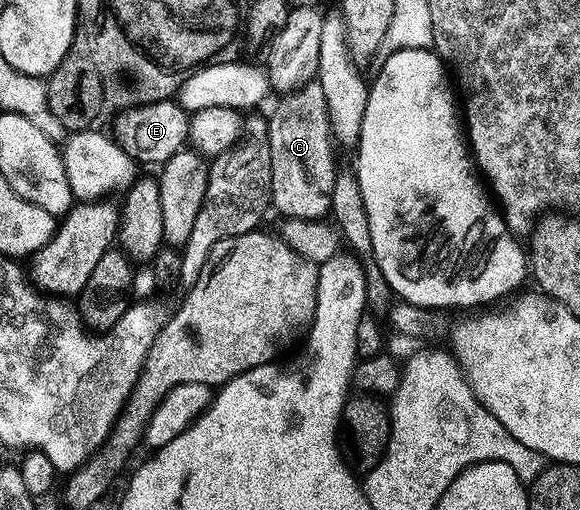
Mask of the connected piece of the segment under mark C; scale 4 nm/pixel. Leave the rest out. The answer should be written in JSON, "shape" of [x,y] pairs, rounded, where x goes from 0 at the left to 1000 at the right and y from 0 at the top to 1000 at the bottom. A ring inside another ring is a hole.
{"shape":[[[538,161],[483,186],[479,194],[481,206],[460,235],[469,312],[467,400],[472,414],[483,416],[483,425],[555,433],[571,414],[571,375],[581,339],[560,176]]]}

